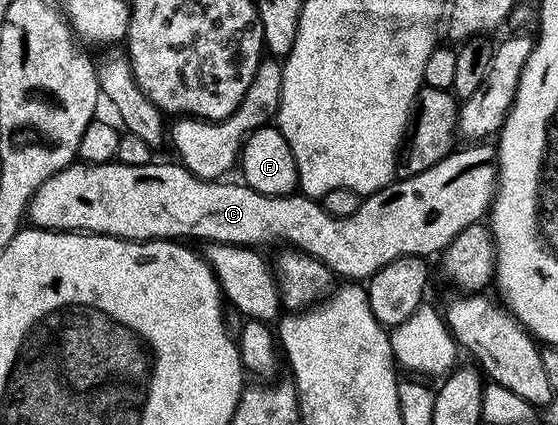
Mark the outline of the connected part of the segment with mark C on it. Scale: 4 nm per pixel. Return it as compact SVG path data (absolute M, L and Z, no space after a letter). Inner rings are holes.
M494 146L491 147L467 147L464 151L460 149L452 150L450 155L446 155L441 161L437 161L437 165L433 165L429 169L425 169L416 175L408 174L407 179L400 178L393 181L387 187L381 188L373 195L368 195L362 200L360 207L351 216L335 216L326 210L322 202L318 198L308 197L302 193L292 193L289 195L262 195L257 193L253 188L244 185L242 182L227 183L228 181L212 181L210 179L202 179L197 177L186 167L175 163L158 163L152 161L145 165L129 165L118 161L110 161L105 163L89 163L86 161L76 161L70 167L61 169L53 177L46 179L39 186L35 196L31 198L27 205L26 218L32 219L36 228L45 231L69 231L72 233L86 233L89 235L112 235L118 239L134 239L142 241L145 239L173 239L176 241L195 241L191 239L203 239L207 243L238 243L240 245L260 245L259 243L283 243L288 248L304 251L307 255L311 255L315 259L319 259L323 264L331 270L336 276L344 275L347 281L366 281L372 275L389 265L393 261L397 261L401 257L409 257L410 255L418 255L420 257L438 256L447 246L454 241L462 230L480 222L490 212L491 204L495 202L495 192L499 185L499 168L497 166L497 151Z

